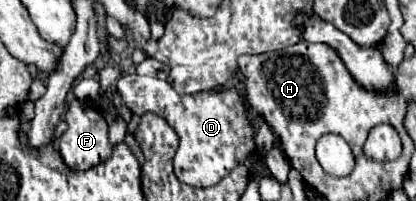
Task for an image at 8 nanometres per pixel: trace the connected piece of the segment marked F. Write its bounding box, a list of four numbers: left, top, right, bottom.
[59,100,113,170]

